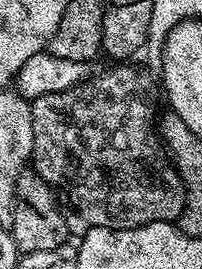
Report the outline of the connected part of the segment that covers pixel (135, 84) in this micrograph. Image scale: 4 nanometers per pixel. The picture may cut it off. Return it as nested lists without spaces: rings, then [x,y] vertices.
[[[134,63],[111,66],[103,73],[95,72],[76,87],[68,87],[68,91],[56,91],[56,95],[44,95],[30,102],[34,136],[32,168],[54,190],[59,202],[71,214],[74,212],[80,220],[87,221],[87,226],[131,229],[157,221],[177,222],[182,216],[186,193],[156,128],[155,78],[153,81]]]

